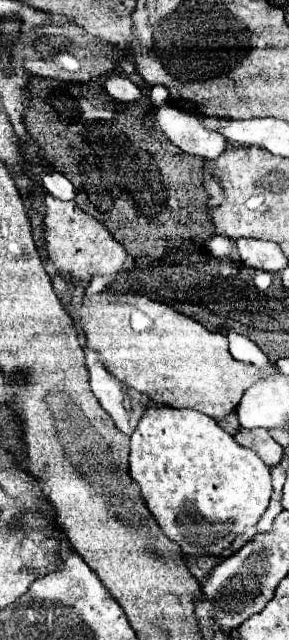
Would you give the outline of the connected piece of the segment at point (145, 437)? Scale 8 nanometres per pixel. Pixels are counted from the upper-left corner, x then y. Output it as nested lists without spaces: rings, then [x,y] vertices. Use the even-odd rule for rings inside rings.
[[[169,406],[145,410],[141,416],[131,434],[129,474],[139,482],[147,508],[167,538],[177,542],[183,554],[193,556],[221,554],[235,536],[253,530],[273,493],[269,468],[257,454],[239,446],[213,418]],[[209,524],[223,526],[213,540],[205,540],[203,526]]]

